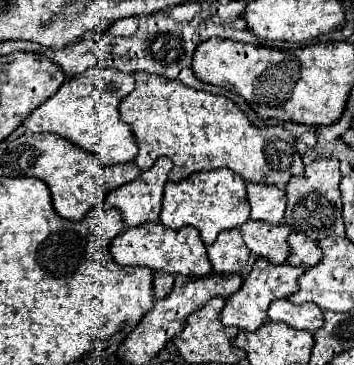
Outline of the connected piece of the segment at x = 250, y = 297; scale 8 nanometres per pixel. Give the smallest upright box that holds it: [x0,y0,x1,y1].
[221,258,305,332]

